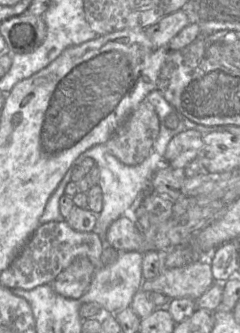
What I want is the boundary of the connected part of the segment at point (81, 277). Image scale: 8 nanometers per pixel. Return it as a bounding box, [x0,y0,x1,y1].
[50,257,95,299]

